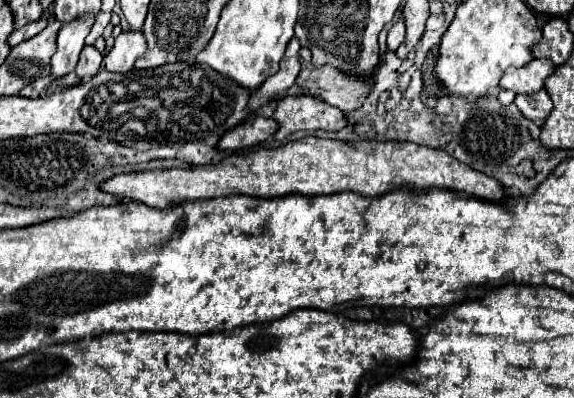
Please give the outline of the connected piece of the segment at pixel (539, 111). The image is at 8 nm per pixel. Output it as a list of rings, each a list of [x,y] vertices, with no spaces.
[[[545,90],[535,92],[535,94],[517,94],[515,106],[521,110],[521,114],[525,118],[533,120],[539,126],[549,118],[549,112],[553,110],[551,98],[549,98],[549,94]]]

